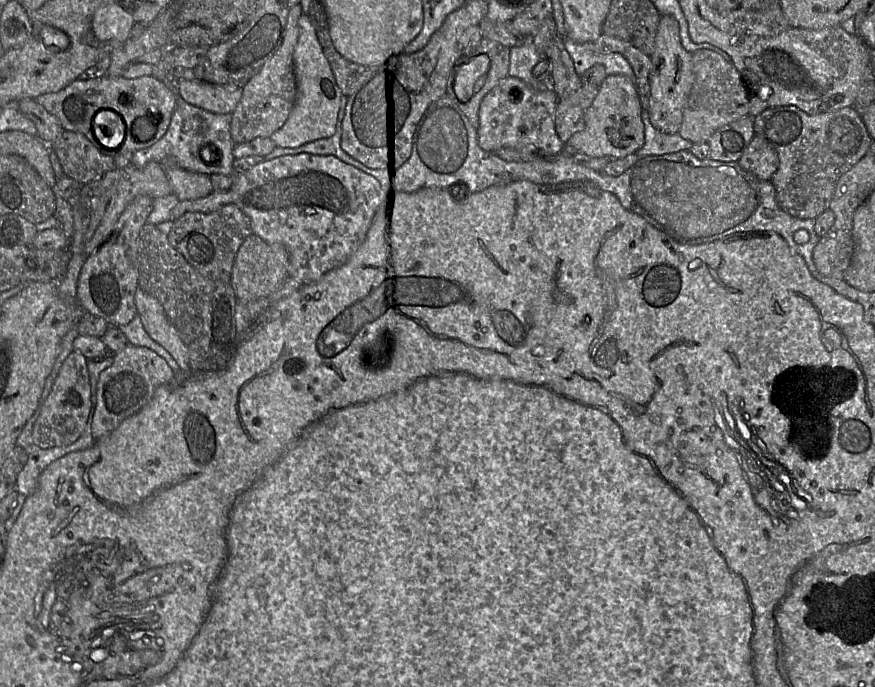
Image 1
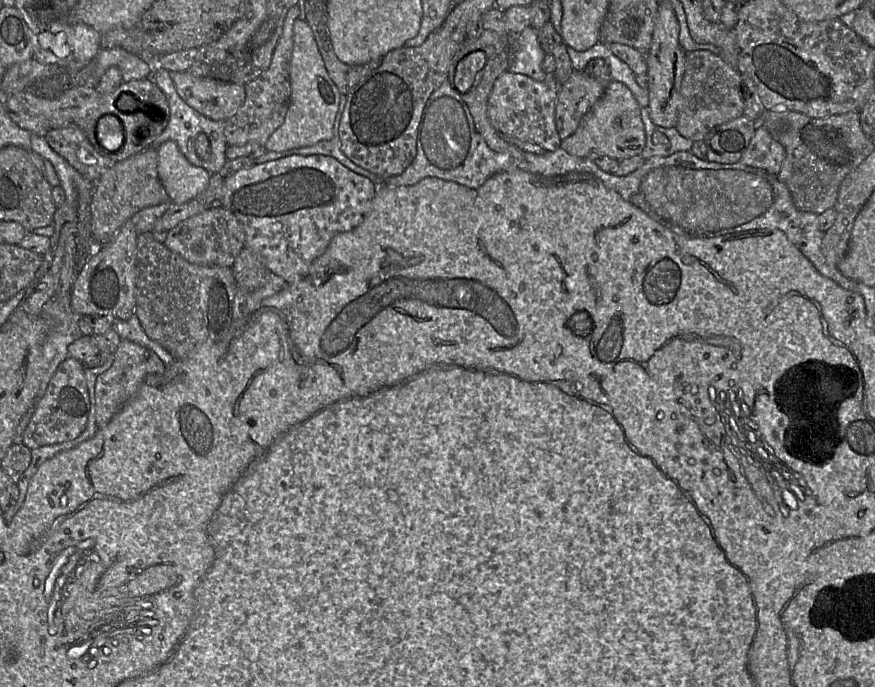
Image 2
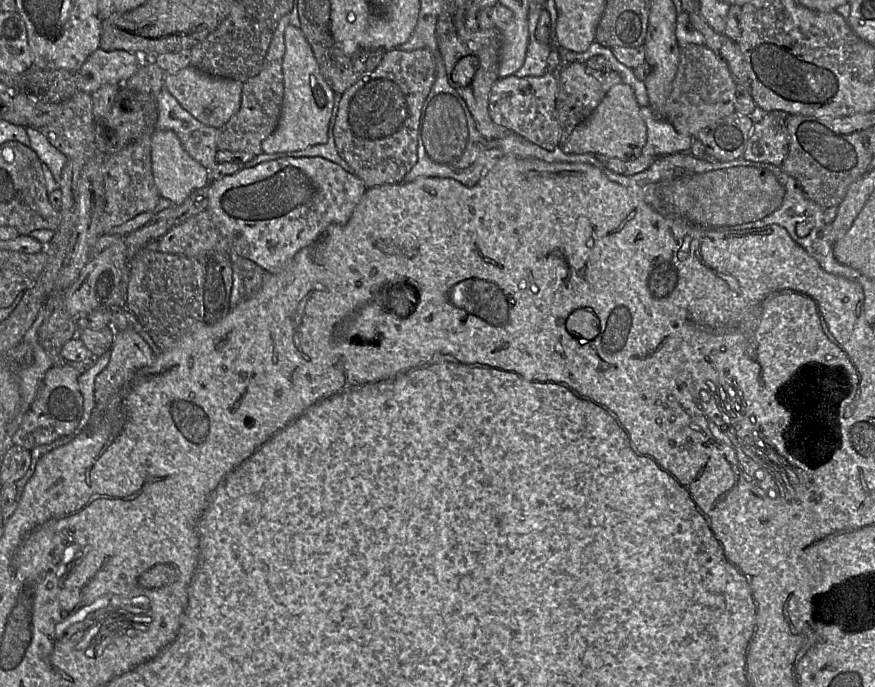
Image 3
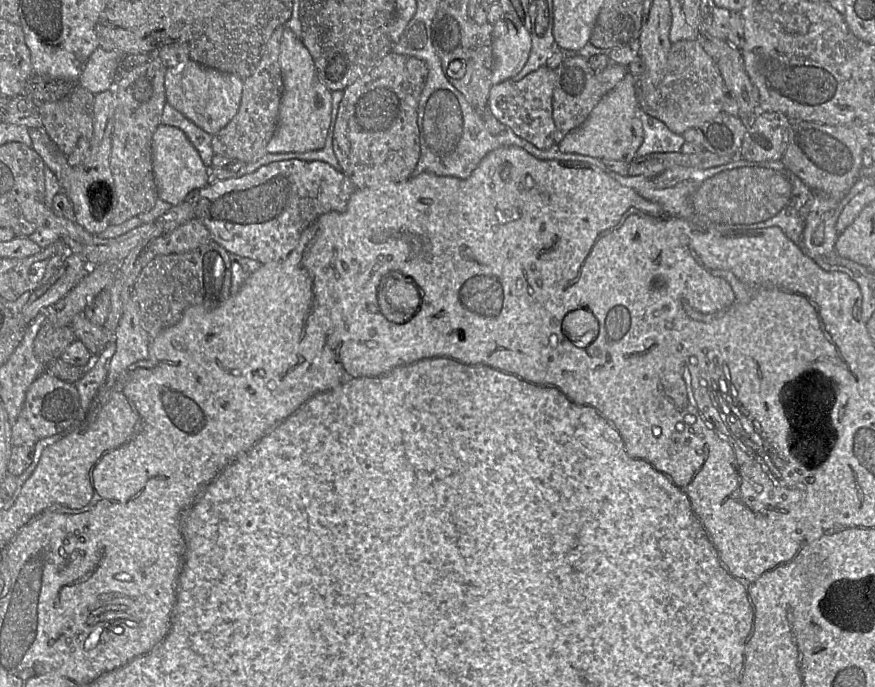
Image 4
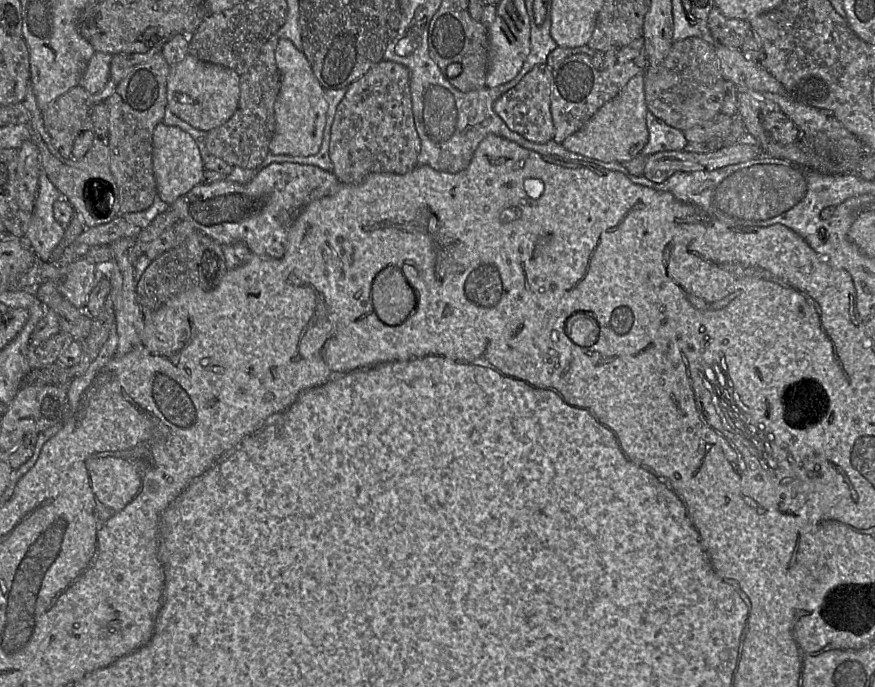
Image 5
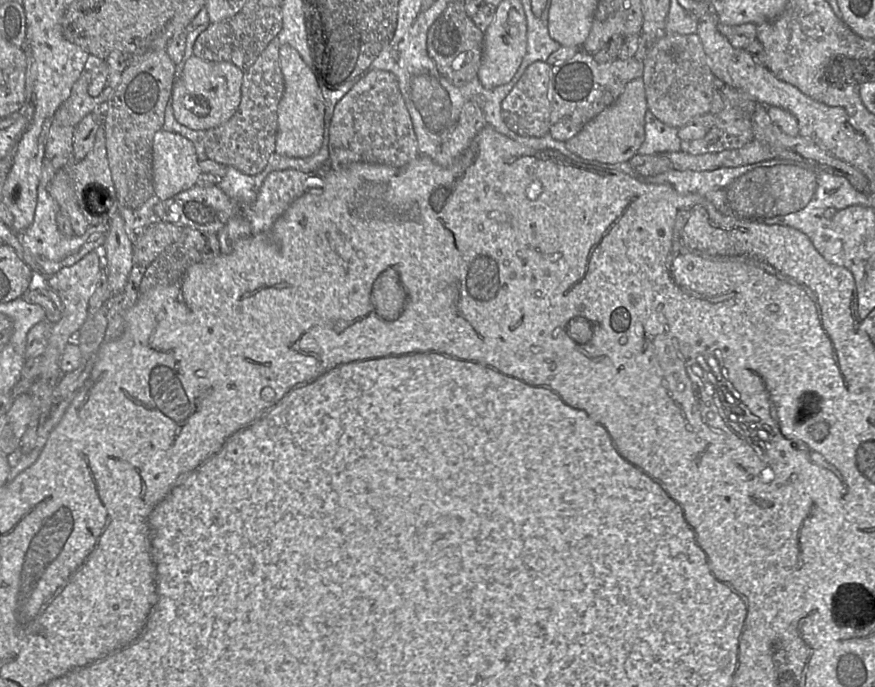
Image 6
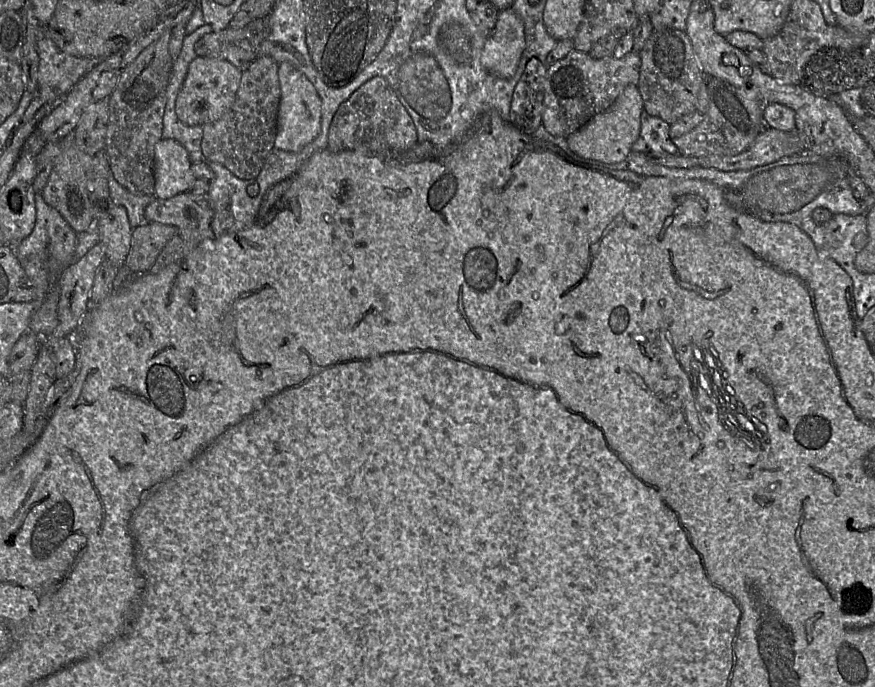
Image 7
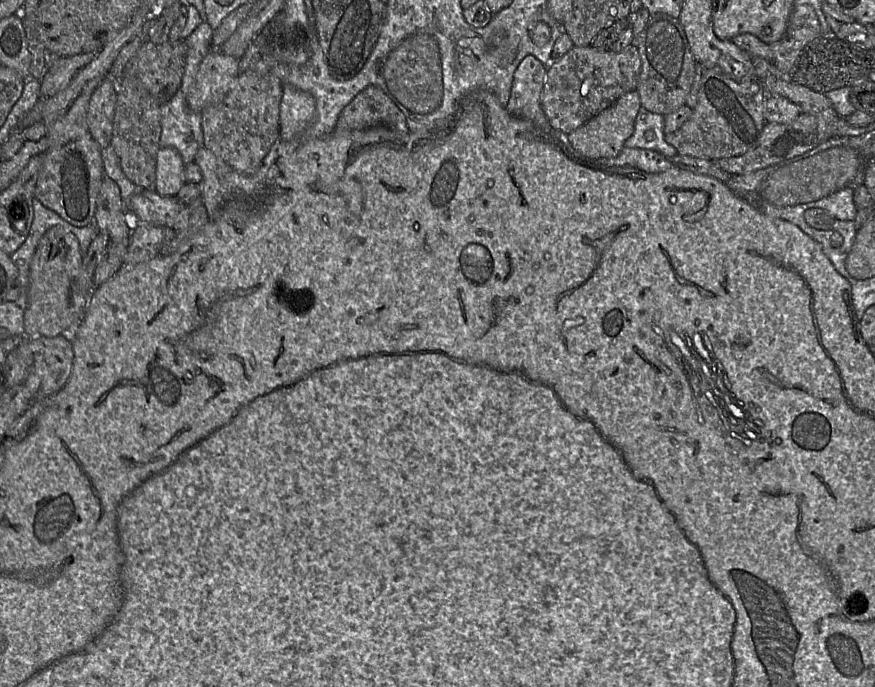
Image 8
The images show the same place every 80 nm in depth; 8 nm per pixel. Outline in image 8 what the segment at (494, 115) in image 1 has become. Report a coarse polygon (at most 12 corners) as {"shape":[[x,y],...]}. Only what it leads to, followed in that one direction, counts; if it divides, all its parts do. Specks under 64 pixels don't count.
{"shape":[[526,56],[514,73],[506,109],[534,121],[547,66]]}

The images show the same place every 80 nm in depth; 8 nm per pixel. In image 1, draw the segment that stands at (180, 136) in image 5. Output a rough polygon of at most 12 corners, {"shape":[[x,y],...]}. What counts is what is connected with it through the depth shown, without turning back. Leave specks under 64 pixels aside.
{"shape":[[168,164],[164,168],[180,201],[213,192],[210,176]]}

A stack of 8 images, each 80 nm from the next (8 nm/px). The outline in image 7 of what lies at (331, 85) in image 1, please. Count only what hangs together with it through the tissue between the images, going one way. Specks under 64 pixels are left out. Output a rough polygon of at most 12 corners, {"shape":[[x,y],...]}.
{"shape":[[279,64],[274,147],[298,152],[321,129],[321,99],[308,78]]}

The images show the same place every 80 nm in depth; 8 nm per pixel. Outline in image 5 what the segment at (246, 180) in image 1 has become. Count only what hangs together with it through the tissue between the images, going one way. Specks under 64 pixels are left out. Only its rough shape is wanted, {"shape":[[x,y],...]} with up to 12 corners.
{"shape":[[272,163],[201,183],[169,209],[220,245],[281,258],[336,176]]}

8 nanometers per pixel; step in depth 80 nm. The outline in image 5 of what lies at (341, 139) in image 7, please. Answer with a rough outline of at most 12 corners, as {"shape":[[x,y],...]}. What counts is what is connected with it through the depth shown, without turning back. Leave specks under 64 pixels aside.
{"shape":[[382,60],[330,131],[341,183],[418,165],[410,72]]}

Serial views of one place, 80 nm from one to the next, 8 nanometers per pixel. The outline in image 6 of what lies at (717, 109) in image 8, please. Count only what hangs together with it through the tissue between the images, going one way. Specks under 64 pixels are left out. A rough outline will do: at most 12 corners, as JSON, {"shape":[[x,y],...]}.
{"shape":[[728,84],[723,108],[701,139],[681,140],[692,155],[741,148],[754,139],[760,104]]}

